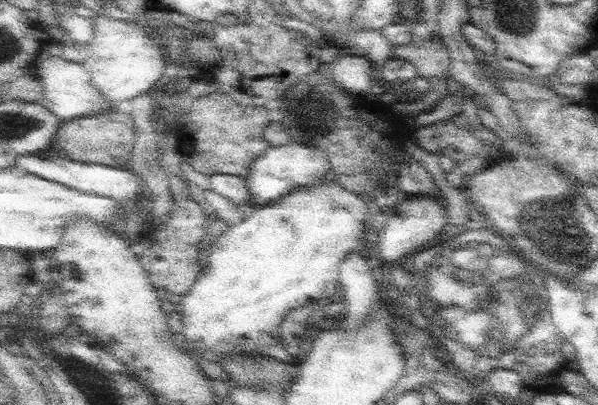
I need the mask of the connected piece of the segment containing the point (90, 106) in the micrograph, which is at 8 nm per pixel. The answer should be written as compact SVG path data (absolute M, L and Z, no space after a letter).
M47 57L40 62L40 79L43 82L43 93L41 103L45 105L54 115L58 115L65 123L76 120L84 115L112 111L106 97L98 92L92 84L91 76L82 63L76 63L60 57Z

